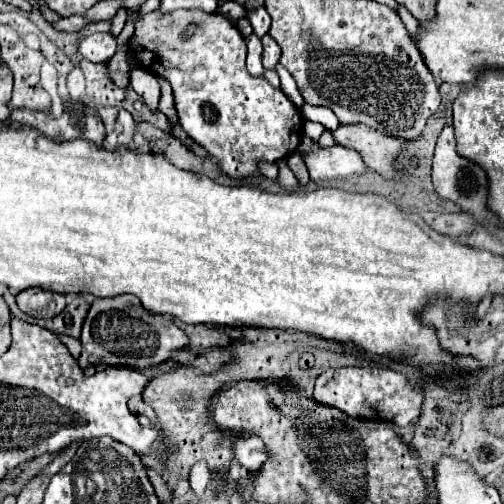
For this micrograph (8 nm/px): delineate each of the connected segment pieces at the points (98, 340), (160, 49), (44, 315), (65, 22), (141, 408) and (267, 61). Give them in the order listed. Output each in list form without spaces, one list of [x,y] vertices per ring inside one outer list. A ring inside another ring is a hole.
[[[120,295],[114,299],[94,299],[82,325],[80,343],[82,355],[78,363],[82,369],[88,365],[144,369],[166,361],[172,351],[184,349],[188,345],[188,337],[172,323],[170,317],[150,315],[136,297]]]
[[[158,11],[144,15],[136,23],[132,51],[140,57],[140,63],[146,71],[158,73],[166,77],[172,85],[178,123],[188,133],[192,141],[206,149],[208,157],[214,159],[222,173],[230,179],[246,179],[246,177],[262,177],[260,161],[276,163],[284,157],[290,157],[304,133],[304,121],[300,109],[280,91],[274,89],[264,77],[252,77],[246,71],[246,43],[232,21],[220,13],[204,13],[204,11],[174,11],[168,15],[158,15]],[[188,23],[196,23],[198,31],[188,39],[182,41],[180,35]]]
[[[30,287],[24,289],[16,295],[16,303],[20,311],[26,315],[32,315],[36,319],[50,319],[56,317],[64,307],[64,295],[52,293],[50,289],[40,289],[40,287]]]
[[[70,15],[60,19],[54,27],[60,31],[82,31],[90,21],[86,19],[86,15]]]
[[[134,395],[134,397],[130,397],[130,399],[128,399],[128,409],[130,409],[134,415],[146,415],[146,417],[150,417],[150,419],[154,421],[154,425],[158,425],[158,423],[156,423],[156,415],[154,415],[152,407],[148,407],[148,405],[142,401],[142,397],[140,397],[140,395]]]
[[[264,35],[260,39],[262,39],[262,47],[264,47],[264,51],[262,51],[262,63],[264,63],[266,69],[274,69],[274,65],[280,59],[280,45],[270,35]]]

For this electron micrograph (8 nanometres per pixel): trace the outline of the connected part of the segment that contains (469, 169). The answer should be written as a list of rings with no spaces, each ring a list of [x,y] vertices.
[[[448,123],[444,131],[438,137],[436,143],[436,153],[434,153],[434,165],[432,165],[432,181],[436,187],[436,193],[440,197],[446,197],[448,201],[456,203],[464,213],[470,213],[476,223],[482,223],[488,215],[488,177],[480,165],[472,163],[466,157],[460,157],[456,151],[456,141],[454,141],[454,129]]]

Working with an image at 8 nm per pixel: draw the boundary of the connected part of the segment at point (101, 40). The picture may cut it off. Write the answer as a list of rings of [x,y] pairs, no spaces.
[[[94,33],[78,41],[78,53],[94,63],[106,63],[118,51],[118,39],[112,33]]]

